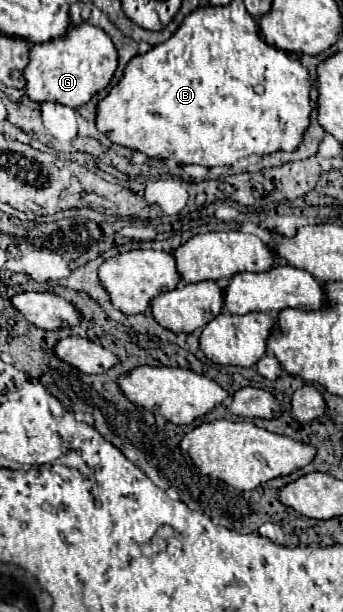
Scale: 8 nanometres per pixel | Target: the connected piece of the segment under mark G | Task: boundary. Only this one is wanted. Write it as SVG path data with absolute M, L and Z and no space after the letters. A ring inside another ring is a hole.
M81 23L69 27L63 37L55 37L47 43L37 43L29 49L29 63L23 71L25 91L31 101L55 101L67 107L85 105L97 91L105 89L117 69L117 49L109 35L91 25Z

